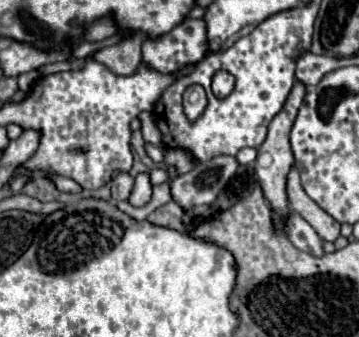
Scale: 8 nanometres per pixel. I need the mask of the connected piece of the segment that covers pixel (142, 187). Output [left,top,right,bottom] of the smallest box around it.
[130,173,152,207]

